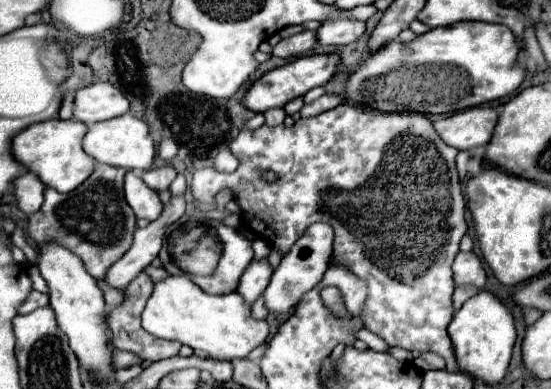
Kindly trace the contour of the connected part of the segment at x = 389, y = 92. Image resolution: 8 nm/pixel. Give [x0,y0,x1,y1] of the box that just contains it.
[346,21,526,113]

